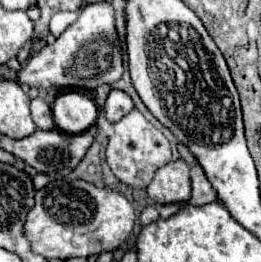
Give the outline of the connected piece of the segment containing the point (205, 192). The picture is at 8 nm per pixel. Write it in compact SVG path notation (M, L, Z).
M178 144L178 152L180 152L182 160L190 166L190 180L192 180L190 204L192 206L204 206L204 204L210 204L210 202L218 202L218 196L216 196L214 188L210 186L208 178L204 176L204 170L196 162L196 158L190 154L190 150L186 146Z

